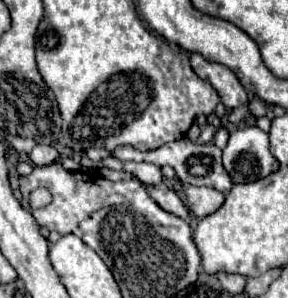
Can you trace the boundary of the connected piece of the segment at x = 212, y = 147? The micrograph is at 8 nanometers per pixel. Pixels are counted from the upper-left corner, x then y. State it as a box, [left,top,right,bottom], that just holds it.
[113,137,233,193]

